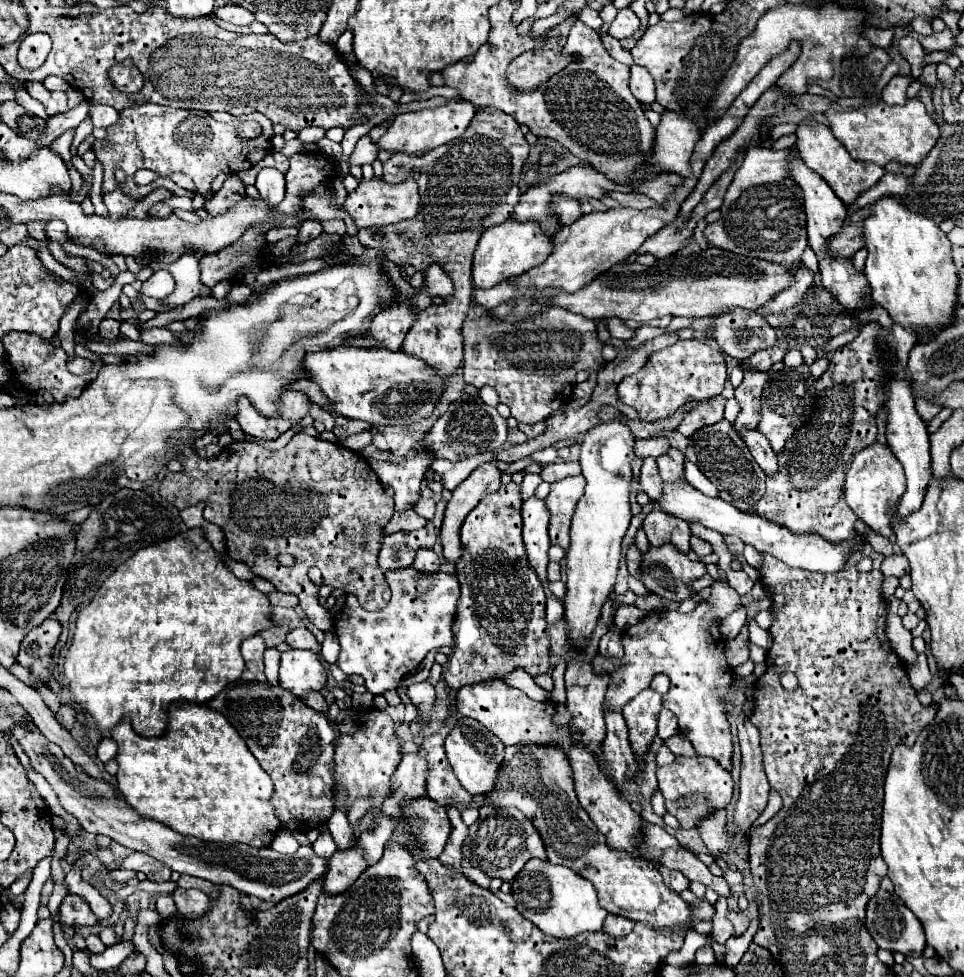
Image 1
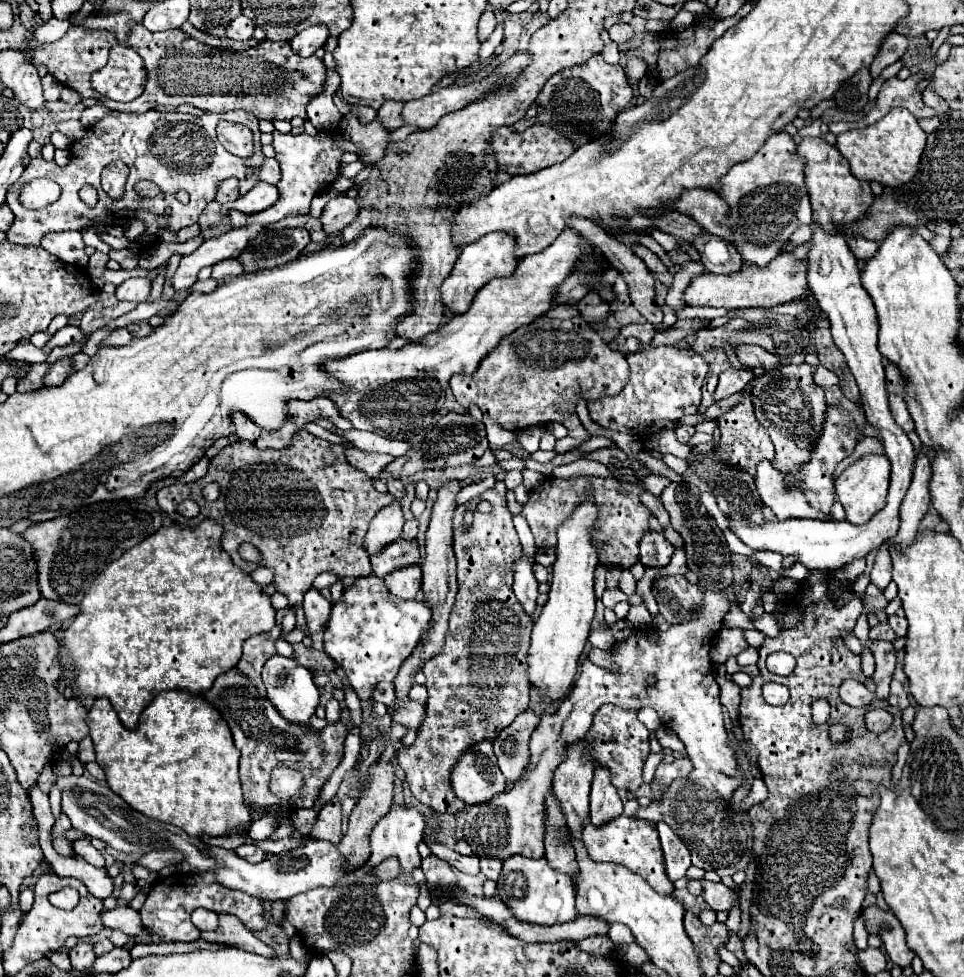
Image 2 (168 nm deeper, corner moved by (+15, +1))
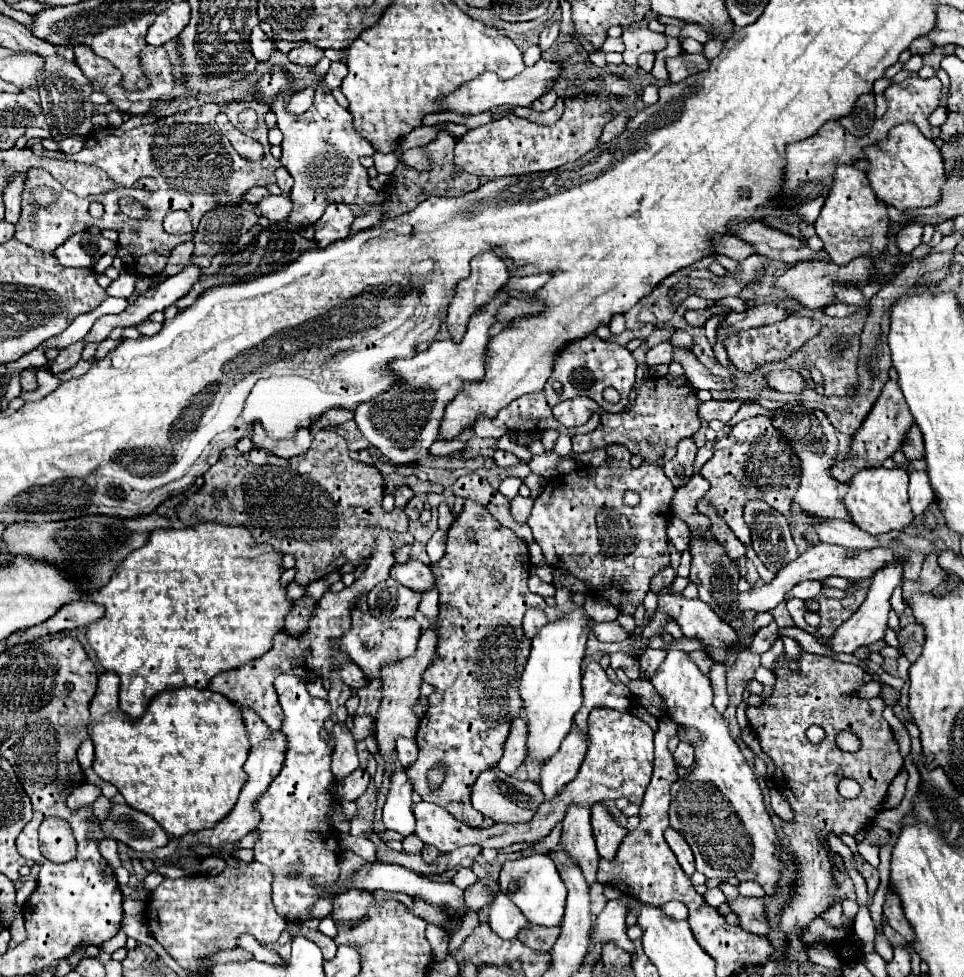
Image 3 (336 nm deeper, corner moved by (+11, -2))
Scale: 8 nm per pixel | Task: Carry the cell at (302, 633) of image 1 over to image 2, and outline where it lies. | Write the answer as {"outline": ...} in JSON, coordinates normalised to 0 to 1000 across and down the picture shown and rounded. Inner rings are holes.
{"outline":[[[314,658],[304,660],[306,668],[308,668],[308,677],[314,683],[321,685],[329,685],[329,687],[348,687],[352,681],[337,668],[337,666],[329,666],[329,664],[318,664]]]}

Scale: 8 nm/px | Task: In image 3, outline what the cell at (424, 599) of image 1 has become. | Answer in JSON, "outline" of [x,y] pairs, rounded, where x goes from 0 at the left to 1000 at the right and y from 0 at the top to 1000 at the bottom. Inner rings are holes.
{"outline":[[[364,622],[364,643],[352,653],[352,665],[360,669],[377,686],[379,694],[385,698],[395,694],[397,682],[428,671],[428,667],[433,665],[435,651],[437,651],[437,641],[430,633],[395,635],[389,633],[383,624]]]}

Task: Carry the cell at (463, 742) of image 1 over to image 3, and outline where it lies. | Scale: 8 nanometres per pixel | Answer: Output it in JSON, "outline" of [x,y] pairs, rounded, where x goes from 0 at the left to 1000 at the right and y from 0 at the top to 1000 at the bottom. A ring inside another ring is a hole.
{"outline":[[[516,784],[505,786],[503,790],[499,790],[495,794],[493,802],[491,802],[491,809],[489,809],[491,827],[497,829],[501,835],[507,835],[511,841],[534,843],[538,839],[551,839],[561,821],[563,821],[563,815],[561,815],[559,802],[555,802],[551,798],[540,800],[540,798],[536,798],[532,794],[526,796]]]}

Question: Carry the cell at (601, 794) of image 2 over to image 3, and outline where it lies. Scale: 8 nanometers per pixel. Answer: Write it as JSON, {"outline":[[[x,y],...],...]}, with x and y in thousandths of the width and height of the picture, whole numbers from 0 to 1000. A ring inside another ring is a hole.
{"outline":[[[617,821],[613,825],[613,845],[615,845],[615,856],[619,862],[619,872],[621,876],[636,876],[640,872],[640,864],[648,856],[648,845],[644,845],[630,825],[626,821]]]}

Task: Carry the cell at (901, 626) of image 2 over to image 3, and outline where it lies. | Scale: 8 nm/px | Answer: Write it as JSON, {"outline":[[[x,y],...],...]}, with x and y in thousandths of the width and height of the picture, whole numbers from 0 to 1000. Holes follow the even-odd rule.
{"outline":[[[943,639],[939,643],[933,643],[930,645],[930,655],[933,655],[933,663],[937,665],[939,673],[943,678],[951,676],[951,671],[955,669],[955,659],[957,659],[955,643],[951,643],[951,639]]]}

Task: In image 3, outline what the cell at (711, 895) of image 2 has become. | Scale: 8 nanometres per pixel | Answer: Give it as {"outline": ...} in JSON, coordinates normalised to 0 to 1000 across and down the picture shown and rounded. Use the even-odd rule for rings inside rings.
{"outline":[[[765,917],[760,921],[754,921],[754,925],[758,927],[758,933],[762,933],[767,938],[769,950],[773,950],[779,956],[787,956],[787,958],[794,958],[798,954],[791,919]]]}

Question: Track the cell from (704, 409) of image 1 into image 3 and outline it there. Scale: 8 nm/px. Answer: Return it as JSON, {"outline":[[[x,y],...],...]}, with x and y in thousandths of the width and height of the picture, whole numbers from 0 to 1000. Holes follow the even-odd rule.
{"outline":[[[713,448],[711,452],[706,450],[702,456],[702,465],[688,475],[688,483],[694,487],[694,491],[698,493],[700,499],[711,497],[715,493],[715,489],[719,487],[719,471],[723,465],[723,454],[719,452],[719,448]]]}

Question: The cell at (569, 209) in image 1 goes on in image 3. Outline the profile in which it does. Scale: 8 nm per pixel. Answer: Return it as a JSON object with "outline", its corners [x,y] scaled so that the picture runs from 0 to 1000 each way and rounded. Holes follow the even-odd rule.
{"outline":[[[698,354],[698,368],[704,371],[711,379],[711,385],[715,391],[725,399],[748,399],[754,397],[754,391],[748,391],[742,387],[731,373],[725,371],[725,366],[715,356],[702,356]]]}

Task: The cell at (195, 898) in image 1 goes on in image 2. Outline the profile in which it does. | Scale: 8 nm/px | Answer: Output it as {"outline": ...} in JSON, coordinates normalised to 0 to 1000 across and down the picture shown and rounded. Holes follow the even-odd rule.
{"outline":[[[202,930],[198,939],[200,939],[200,947],[206,949],[209,953],[225,953],[227,951],[225,937],[215,930]]]}

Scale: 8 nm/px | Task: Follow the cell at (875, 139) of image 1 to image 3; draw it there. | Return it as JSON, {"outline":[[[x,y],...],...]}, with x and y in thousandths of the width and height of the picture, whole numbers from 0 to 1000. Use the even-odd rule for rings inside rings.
{"outline":[[[939,125],[922,133],[922,139],[912,147],[895,151],[901,166],[899,182],[912,205],[928,211],[930,215],[943,215],[953,211],[966,211],[976,201],[976,188],[980,186],[978,164],[974,151],[960,141],[947,125]]]}

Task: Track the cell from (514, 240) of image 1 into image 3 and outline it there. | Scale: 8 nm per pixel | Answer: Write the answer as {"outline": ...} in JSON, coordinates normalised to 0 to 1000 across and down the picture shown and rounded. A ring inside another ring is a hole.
{"outline":[[[511,256],[495,260],[489,266],[489,280],[474,289],[470,309],[468,309],[466,317],[464,317],[464,328],[462,330],[464,330],[466,342],[468,342],[470,348],[478,348],[478,344],[482,342],[482,336],[484,336],[484,330],[487,330],[489,321],[495,319],[495,315],[499,315],[499,311],[503,311],[503,307],[509,307],[511,301],[516,301],[526,291],[526,287],[528,287],[528,276],[524,272],[524,266],[518,264]]]}

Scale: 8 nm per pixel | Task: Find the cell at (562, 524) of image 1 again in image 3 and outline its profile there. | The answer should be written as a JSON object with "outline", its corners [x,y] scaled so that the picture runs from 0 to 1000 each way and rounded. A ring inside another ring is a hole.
{"outline":[[[632,456],[630,465],[638,471],[621,479],[601,479],[590,485],[578,487],[565,495],[559,510],[555,510],[551,528],[547,530],[549,540],[553,542],[555,555],[561,559],[565,575],[576,581],[586,581],[599,592],[607,594],[615,608],[628,612],[644,628],[659,628],[661,618],[669,612],[673,604],[673,594],[694,577],[694,559],[692,559],[692,534],[694,534],[694,514],[698,508],[698,495],[690,487],[688,479],[682,475],[667,473],[663,479],[655,479],[655,463],[648,456]],[[648,502],[661,502],[665,506],[665,516],[652,520],[646,516],[644,508]]]}

